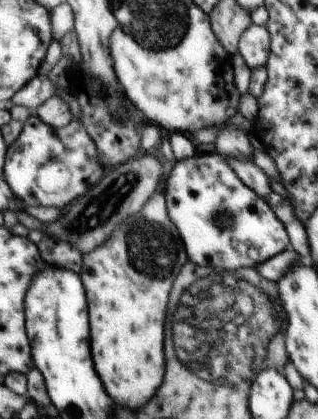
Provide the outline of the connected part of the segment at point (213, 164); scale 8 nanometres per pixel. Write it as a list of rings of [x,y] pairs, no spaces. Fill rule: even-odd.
[[[216,151],[195,154],[189,159],[176,161],[171,175],[165,182],[164,190],[169,218],[176,225],[185,248],[188,249],[189,262],[200,267],[213,267],[213,270],[232,273],[243,268],[255,268],[267,259],[284,254],[291,247],[287,229],[272,211],[264,197],[253,192]]]

